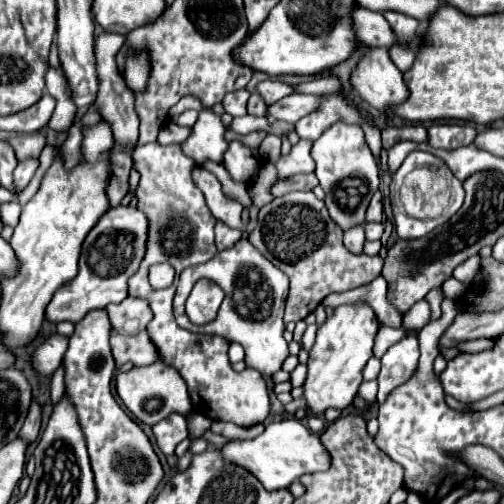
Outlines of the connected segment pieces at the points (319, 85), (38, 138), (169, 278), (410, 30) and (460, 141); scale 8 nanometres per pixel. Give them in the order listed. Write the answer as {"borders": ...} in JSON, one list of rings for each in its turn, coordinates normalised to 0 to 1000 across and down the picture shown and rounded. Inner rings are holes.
{"borders":[[[[627,153],[619,161],[583,169],[587,185],[615,185],[615,188],[659,188],[675,177],[675,161],[667,153]]],[[[75,260],[63,268],[28,268],[28,272],[20,272],[20,288],[28,292],[36,319],[75,315],[83,296],[91,292],[91,264]]],[[[335,522],[304,526],[296,540],[298,563],[306,573],[329,571],[341,565],[347,538]]],[[[766,22],[762,34],[770,38],[774,54],[786,62],[790,77],[802,81],[802,85],[810,85],[821,73],[821,65],[829,62],[829,42],[810,34],[810,30],[798,30],[798,26],[786,26],[786,22]]],[[[857,248],[849,256],[849,284],[865,296],[901,300],[905,292],[940,284],[944,268],[944,256],[933,248]]]]}

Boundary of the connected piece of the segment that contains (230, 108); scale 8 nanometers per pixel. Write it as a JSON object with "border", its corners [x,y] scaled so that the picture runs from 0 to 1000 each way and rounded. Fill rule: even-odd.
{"border":[[[488,177],[452,185],[452,188],[444,192],[444,200],[440,200],[444,220],[456,224],[460,232],[480,232],[480,228],[488,228],[488,204],[492,204],[492,192],[496,192],[496,181],[488,181]]]}

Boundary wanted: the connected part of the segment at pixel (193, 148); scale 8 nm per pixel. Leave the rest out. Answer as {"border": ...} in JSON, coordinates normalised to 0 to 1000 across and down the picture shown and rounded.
{"border":[[[405,212],[381,252],[381,268],[361,284],[365,304],[377,308],[393,327],[401,327],[409,315],[440,323],[440,308],[452,296],[444,264],[448,252],[440,248],[440,232]]]}

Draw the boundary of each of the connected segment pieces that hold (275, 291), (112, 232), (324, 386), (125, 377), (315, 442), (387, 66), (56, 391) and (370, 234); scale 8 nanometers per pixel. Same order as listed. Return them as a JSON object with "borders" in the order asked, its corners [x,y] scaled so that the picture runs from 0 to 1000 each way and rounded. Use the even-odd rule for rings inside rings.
{"borders":[[[[480,470],[476,482],[468,482],[468,490],[456,490],[452,498],[437,498],[413,522],[373,530],[361,538],[345,589],[345,629],[361,653],[381,657],[389,665],[413,657],[413,665],[437,665],[456,681],[460,677],[476,681],[488,700],[488,724],[516,736],[520,744],[540,744],[560,728],[560,716],[571,708],[571,681],[560,669],[563,657],[560,625],[571,589],[571,562],[575,554],[563,546],[563,538],[556,538],[544,522],[536,522],[524,506],[516,506],[516,498],[508,498],[508,490],[500,490],[500,482],[488,470]],[[405,550],[433,562],[448,581],[448,589],[421,641],[385,645],[373,637],[365,621],[365,601],[385,562]]],[[[238,407],[238,419],[218,411],[171,466],[155,546],[103,585],[87,633],[95,641],[155,641],[183,613],[206,613],[218,601],[238,601],[254,585],[254,550],[270,542],[286,510],[290,462],[294,435],[282,419],[258,407]]],[[[675,605],[663,629],[631,649],[627,681],[611,712],[611,744],[603,756],[603,792],[615,823],[639,823],[647,812],[687,812],[718,760],[718,728],[738,708],[742,669],[754,641],[730,605]]],[[[310,716],[290,728],[262,728],[250,740],[230,744],[230,780],[250,804],[250,812],[282,839],[310,843],[313,835],[329,831],[337,819],[373,823],[381,815],[377,788],[369,776],[369,760],[357,748],[357,740],[345,728],[325,724],[321,716]]],[[[563,831],[552,839],[536,839],[528,855],[492,875],[460,875],[440,891],[448,915],[480,923],[496,938],[504,938],[528,970],[563,970],[591,954],[599,942],[651,935],[655,903],[643,895],[635,867],[619,859],[599,835],[591,831]]],[[[734,97],[698,145],[702,181],[738,212],[766,224],[774,212],[790,212],[813,188],[802,149],[778,125],[770,97]]],[[[119,724],[103,744],[103,772],[99,772],[103,800],[115,800],[123,780],[127,780],[127,724]]],[[[722,442],[722,454],[726,454],[726,474],[746,478],[746,474],[758,474],[762,442]]]]}

